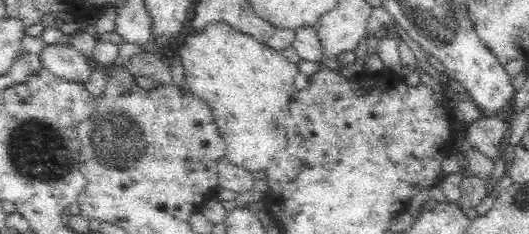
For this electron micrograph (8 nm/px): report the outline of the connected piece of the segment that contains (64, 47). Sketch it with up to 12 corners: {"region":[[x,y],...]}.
{"region":[[68,43],[38,54],[42,68],[69,82],[87,84],[88,58]]}

